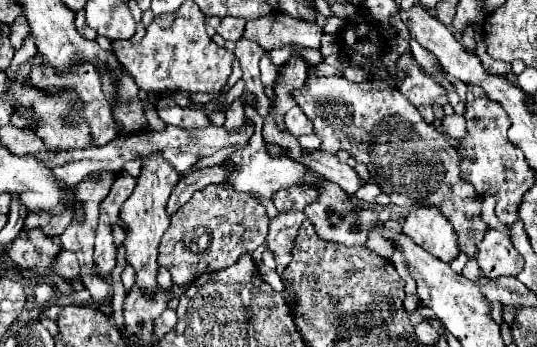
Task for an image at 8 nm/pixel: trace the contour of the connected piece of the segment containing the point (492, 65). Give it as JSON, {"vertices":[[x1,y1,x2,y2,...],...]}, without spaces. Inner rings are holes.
{"vertices":[[478,38,478,44,476,44,476,56,480,58,484,70,488,74,508,74,512,70,512,66,508,62,500,62,500,60,492,60,492,56,486,52,486,46,484,46,484,40]]}

